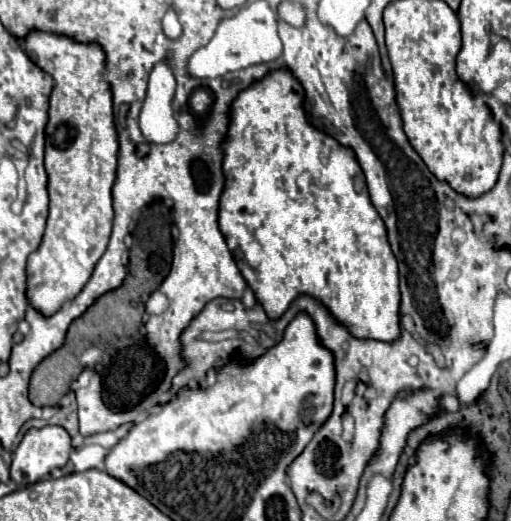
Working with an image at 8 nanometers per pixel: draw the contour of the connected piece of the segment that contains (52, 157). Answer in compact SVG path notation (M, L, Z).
M31 30L23 38L27 56L47 74L55 78L55 88L49 102L49 122L45 130L45 170L49 174L49 218L41 246L27 260L27 296L31 306L41 314L55 314L67 300L73 300L93 274L95 264L103 256L113 224L111 188L117 176L119 136L113 120L111 84L105 78L105 52L99 44L83 44L71 36Z

